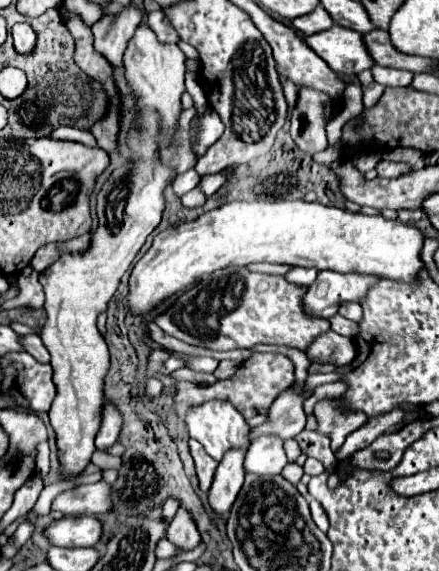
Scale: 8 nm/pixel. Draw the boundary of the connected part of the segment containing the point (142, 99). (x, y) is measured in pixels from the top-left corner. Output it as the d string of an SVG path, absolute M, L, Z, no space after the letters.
M140 25L124 51L126 79L138 95L142 117L140 131L130 133L128 145L136 159L116 169L98 195L100 225L92 235L92 245L86 253L62 255L52 267L40 273L44 287L46 325L40 337L52 355L54 385L58 395L48 411L50 423L56 431L60 449L60 465L68 477L76 477L94 453L94 437L100 429L104 407L104 375L110 369L110 353L104 335L96 327L96 319L106 311L108 301L118 289L118 283L146 237L162 219L164 187L174 179L174 171L164 167L158 159L158 149L172 143L180 115L180 95L184 93L184 53L176 43L160 43L150 25Z

